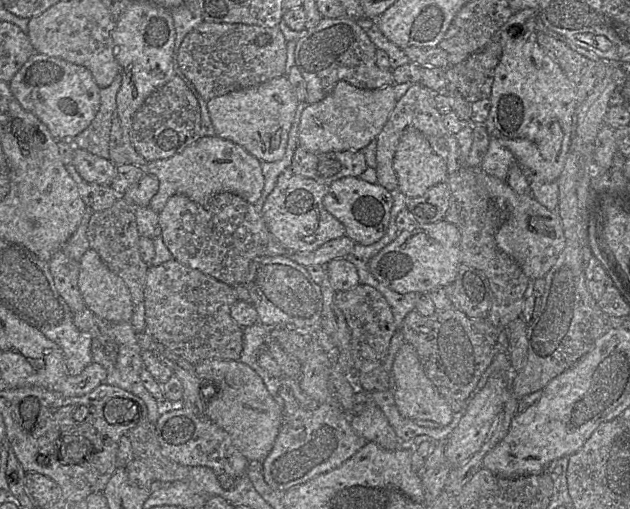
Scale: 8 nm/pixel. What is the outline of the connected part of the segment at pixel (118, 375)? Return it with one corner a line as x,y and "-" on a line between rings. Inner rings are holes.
131,321
110,324
113,339
117,344
116,360
107,369
105,383
120,387
136,395
146,404
148,421
156,424
163,412
163,406
144,387
140,373
144,369
141,347

